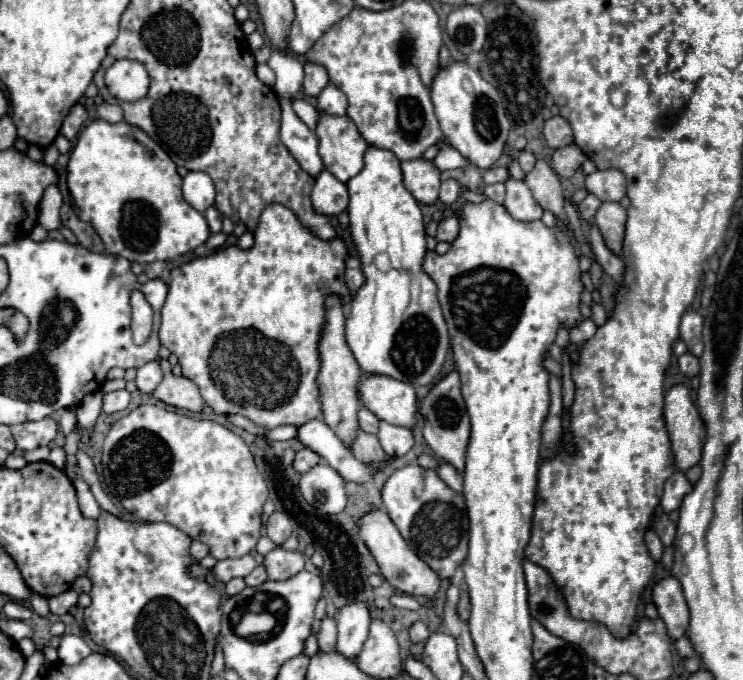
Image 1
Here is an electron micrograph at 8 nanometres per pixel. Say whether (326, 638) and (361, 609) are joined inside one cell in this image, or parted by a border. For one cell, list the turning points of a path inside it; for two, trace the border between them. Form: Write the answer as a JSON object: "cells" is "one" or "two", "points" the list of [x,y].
{"cells":"two","points":[[334,615],[336,617],[336,627],[338,628],[338,638],[336,641],[336,647],[338,651]]}

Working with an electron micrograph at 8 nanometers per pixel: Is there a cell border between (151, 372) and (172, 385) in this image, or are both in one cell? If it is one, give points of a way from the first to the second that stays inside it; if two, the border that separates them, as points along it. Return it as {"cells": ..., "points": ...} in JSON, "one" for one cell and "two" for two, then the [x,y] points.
{"cells":"two","points":[[151,397],[152,393],[155,391],[155,388],[161,383],[161,380],[163,379],[163,371],[160,362]]}

